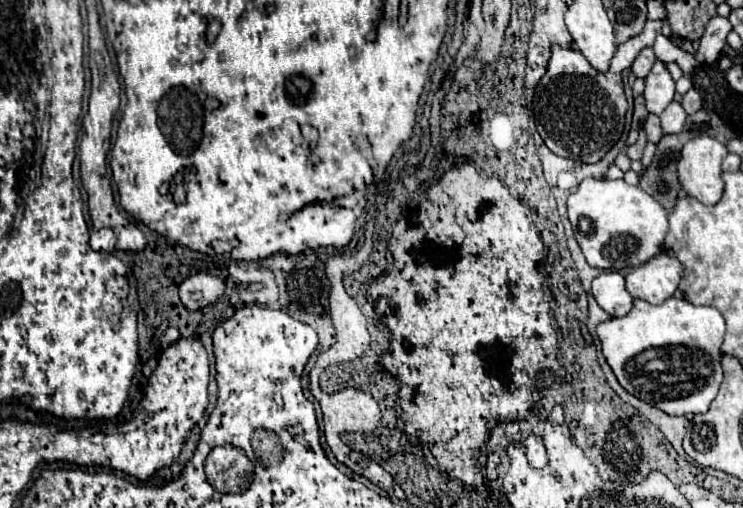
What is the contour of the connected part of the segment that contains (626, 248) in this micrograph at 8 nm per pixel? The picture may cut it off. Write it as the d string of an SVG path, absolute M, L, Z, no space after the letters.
M582 180L568 198L568 216L586 262L602 270L644 264L662 250L668 234L666 210L640 186L630 186L624 180Z

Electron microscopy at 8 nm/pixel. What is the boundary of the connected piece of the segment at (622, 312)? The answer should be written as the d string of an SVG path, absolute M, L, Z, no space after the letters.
M602 272L592 282L592 296L610 316L626 316L632 308L632 296L624 288L624 276L618 272Z

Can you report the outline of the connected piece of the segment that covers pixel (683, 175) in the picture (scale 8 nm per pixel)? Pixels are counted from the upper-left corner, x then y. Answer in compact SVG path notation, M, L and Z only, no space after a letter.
M706 134L686 142L678 160L678 180L684 192L702 204L716 204L724 192L720 164L726 154L726 146Z

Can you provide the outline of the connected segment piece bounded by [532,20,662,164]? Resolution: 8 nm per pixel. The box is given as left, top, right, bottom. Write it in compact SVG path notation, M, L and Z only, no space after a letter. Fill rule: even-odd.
M648 20L642 34L618 46L610 62L610 70L606 74L598 74L596 70L592 70L578 50L552 46L546 74L542 76L534 92L532 112L538 134L554 154L576 162L592 164L602 160L604 154L618 142L624 130L624 114L628 108L622 90L622 70L632 66L634 58L642 48L654 44L654 38L656 34L660 34L660 28L660 20ZM600 88L606 94L600 94Z

